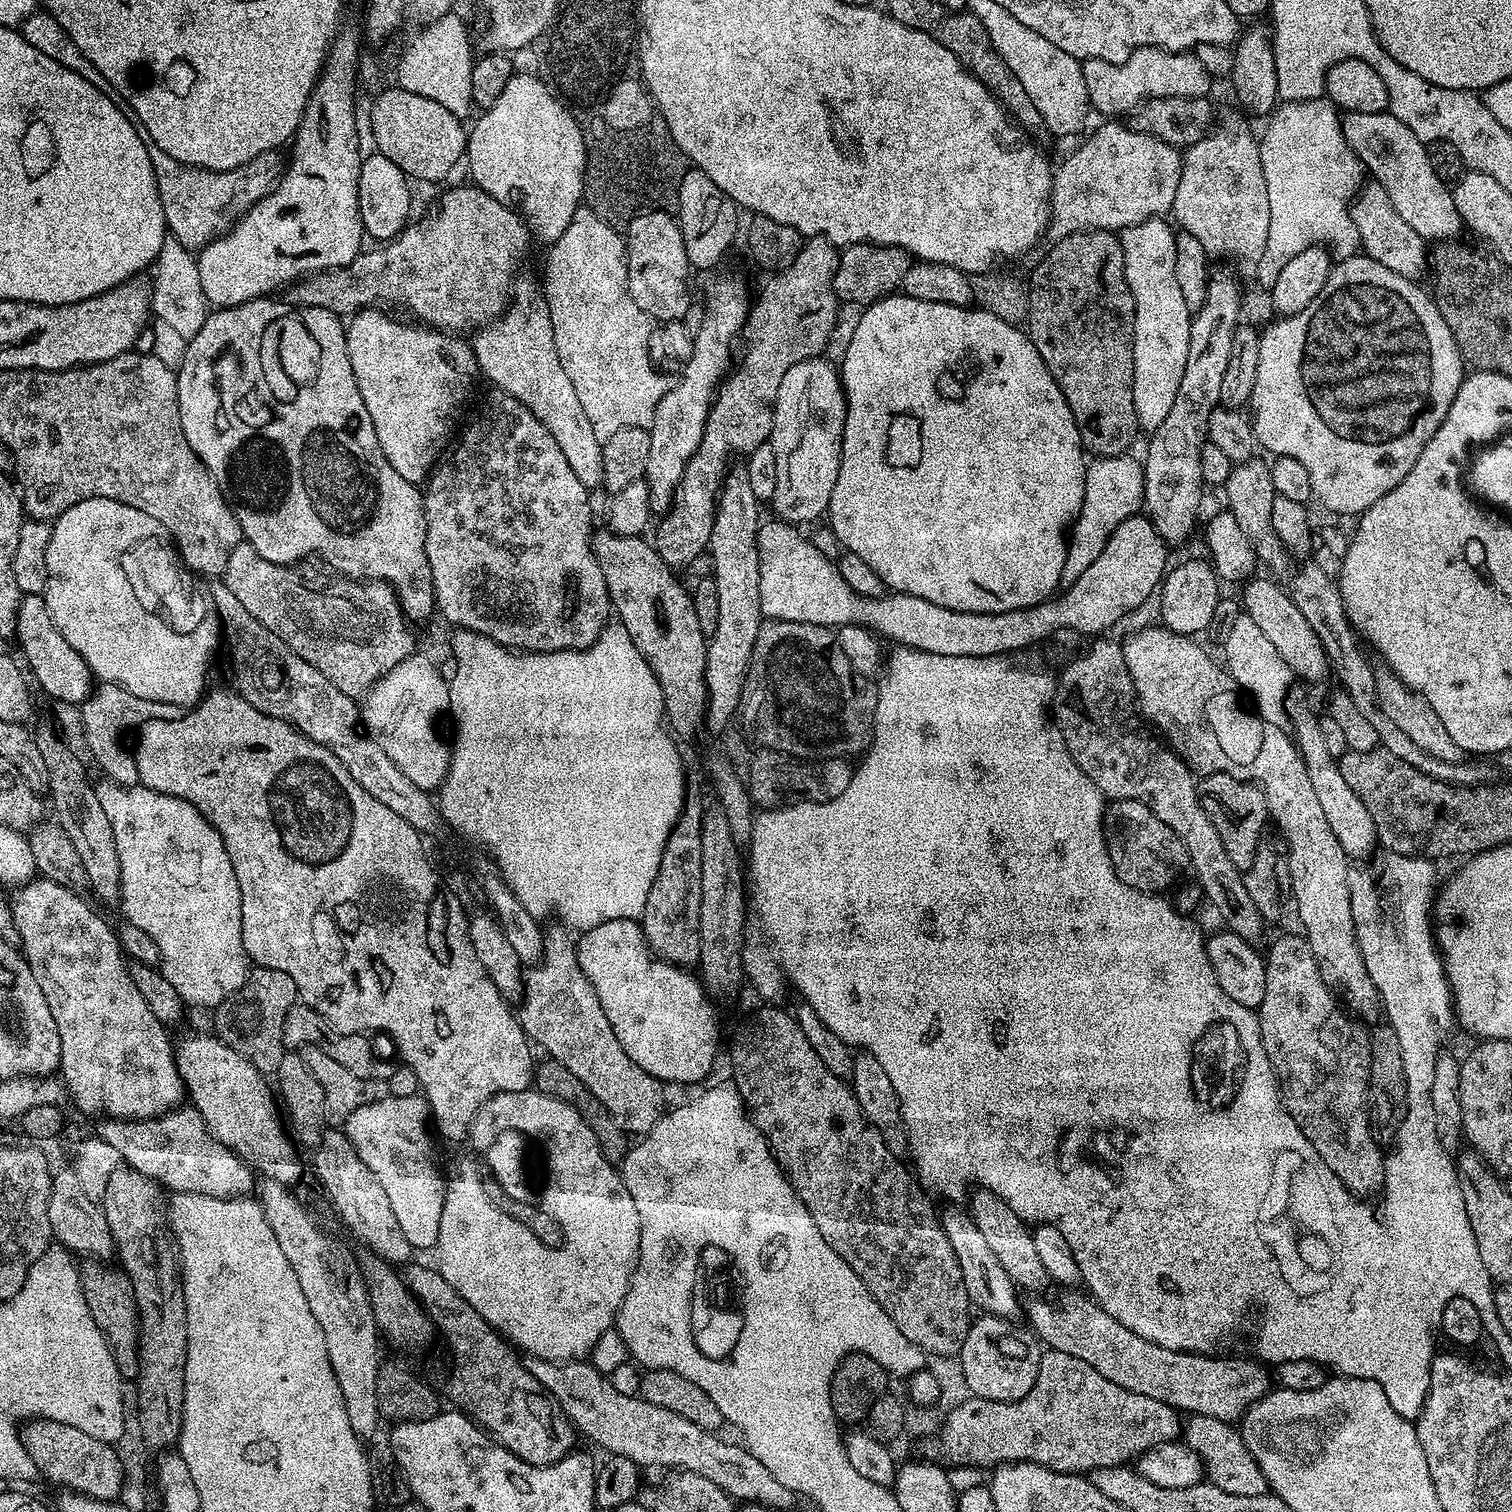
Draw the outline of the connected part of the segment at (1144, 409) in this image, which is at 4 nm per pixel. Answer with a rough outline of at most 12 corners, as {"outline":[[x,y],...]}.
{"outline":[[1173,225],[1119,233],[1134,298],[1134,410],[1158,428],[1177,397],[1193,312]]}

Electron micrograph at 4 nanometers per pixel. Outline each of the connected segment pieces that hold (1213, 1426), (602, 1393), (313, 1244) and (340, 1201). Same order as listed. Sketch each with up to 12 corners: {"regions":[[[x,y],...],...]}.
{"regions":[[[1189,1415],[1182,1440],[1226,1494],[1269,1495],[1229,1421]],[[584,1360],[527,1361],[581,1437],[736,1502],[794,1494],[743,1443],[619,1392]],[[280,1182],[258,1203],[326,1338],[350,1426],[382,1424],[361,1267]],[[343,1130],[314,1149],[330,1203],[369,1253],[404,1266],[414,1250],[382,1182]]]}

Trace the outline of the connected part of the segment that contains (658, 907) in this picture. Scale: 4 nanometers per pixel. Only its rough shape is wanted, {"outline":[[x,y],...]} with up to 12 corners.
{"outline":[[702,807],[680,811],[646,898],[653,956],[700,963]]}

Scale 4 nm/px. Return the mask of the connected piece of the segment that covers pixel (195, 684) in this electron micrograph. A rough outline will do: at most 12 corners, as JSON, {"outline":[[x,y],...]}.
{"outline":[[86,498],[52,524],[50,622],[93,677],[195,706],[219,627],[136,628],[114,576],[158,518]]}

